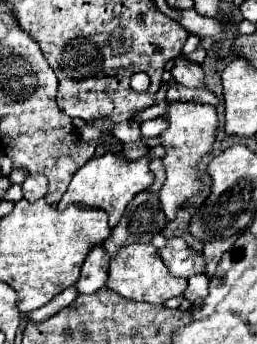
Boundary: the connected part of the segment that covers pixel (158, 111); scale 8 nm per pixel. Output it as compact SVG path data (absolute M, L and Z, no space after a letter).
M164 99L160 102L157 102L153 104L151 107L147 108L146 110L136 114L134 120L137 121L138 123L141 123L143 121L157 118L163 115L163 113L165 113L165 109L167 106L167 102L165 101L166 100Z

